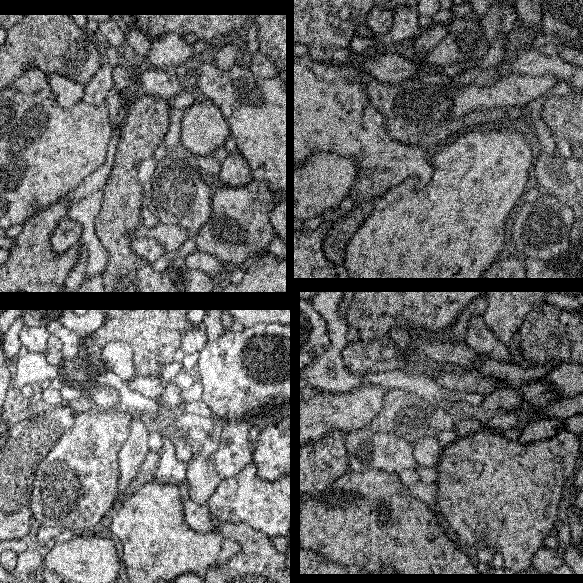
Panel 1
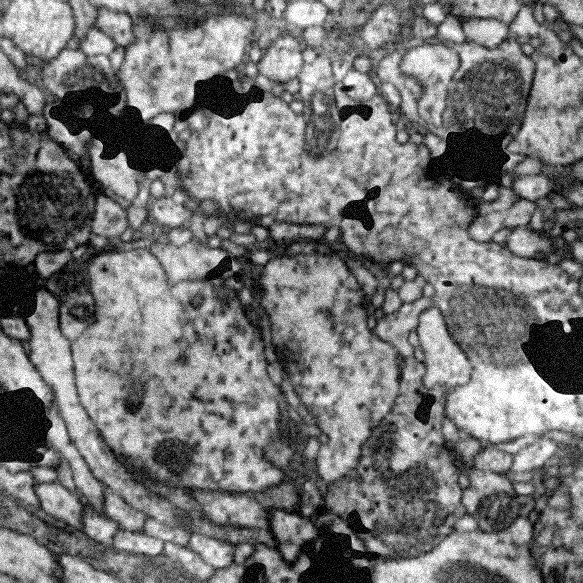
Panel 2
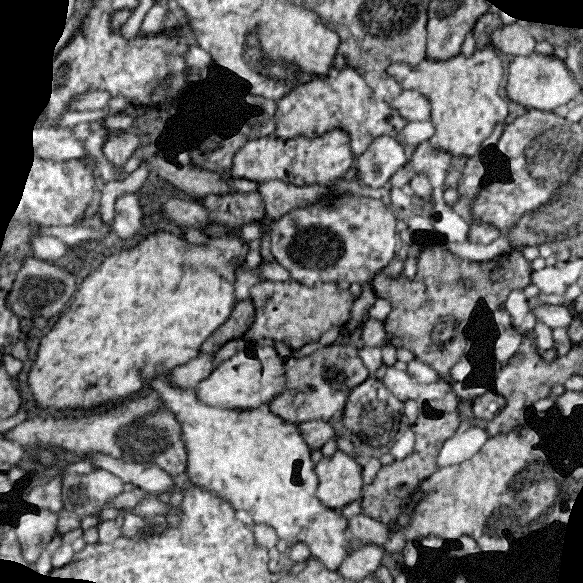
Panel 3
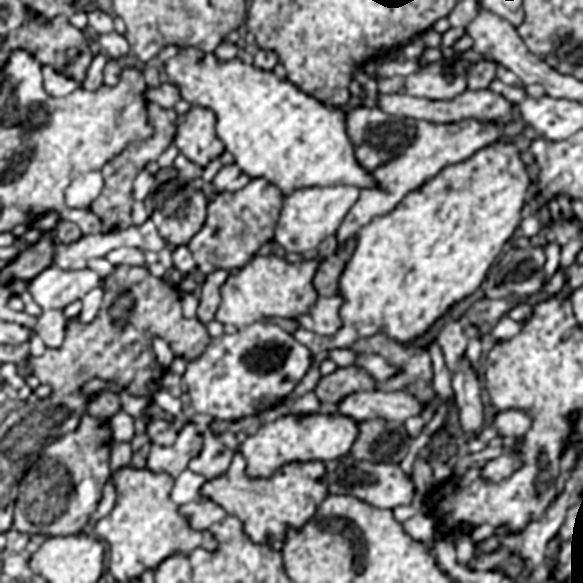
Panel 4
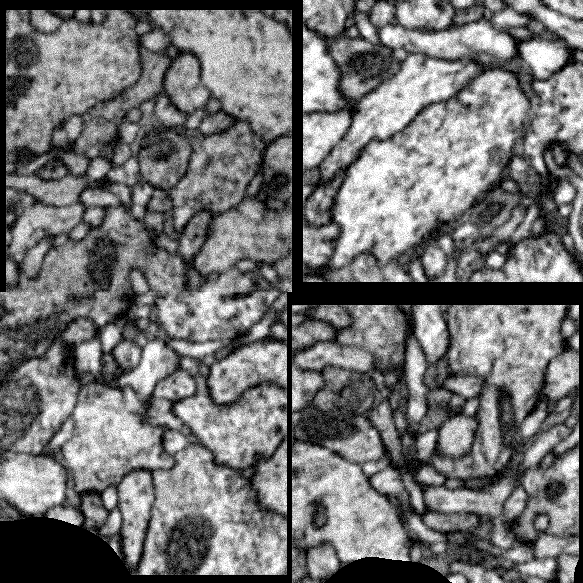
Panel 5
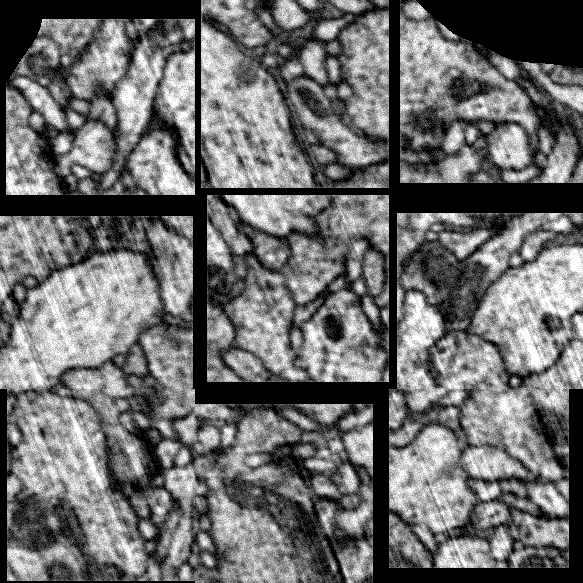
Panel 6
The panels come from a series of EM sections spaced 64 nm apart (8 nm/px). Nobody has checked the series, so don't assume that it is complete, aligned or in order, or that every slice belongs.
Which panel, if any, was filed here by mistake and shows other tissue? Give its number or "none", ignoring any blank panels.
2

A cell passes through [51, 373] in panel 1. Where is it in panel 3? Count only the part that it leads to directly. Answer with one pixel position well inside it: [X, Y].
[550, 280]

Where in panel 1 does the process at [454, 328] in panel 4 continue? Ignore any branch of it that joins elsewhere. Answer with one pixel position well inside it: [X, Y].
[483, 341]

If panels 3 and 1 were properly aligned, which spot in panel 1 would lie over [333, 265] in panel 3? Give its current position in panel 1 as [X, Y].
[254, 343]

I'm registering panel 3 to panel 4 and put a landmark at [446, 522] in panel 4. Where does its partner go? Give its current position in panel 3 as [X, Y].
[162, 55]

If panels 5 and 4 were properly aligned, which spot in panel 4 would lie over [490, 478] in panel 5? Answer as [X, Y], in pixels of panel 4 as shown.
[528, 521]

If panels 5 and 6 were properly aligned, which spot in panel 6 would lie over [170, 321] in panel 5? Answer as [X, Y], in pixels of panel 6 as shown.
[328, 432]

